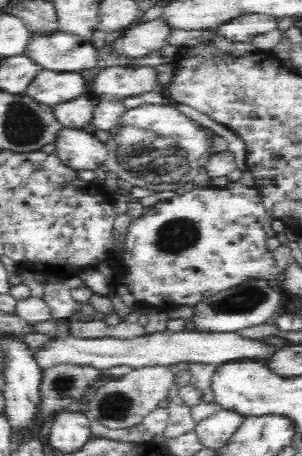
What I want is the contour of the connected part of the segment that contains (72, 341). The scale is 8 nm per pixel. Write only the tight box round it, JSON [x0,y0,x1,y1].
[36,331,285,370]

